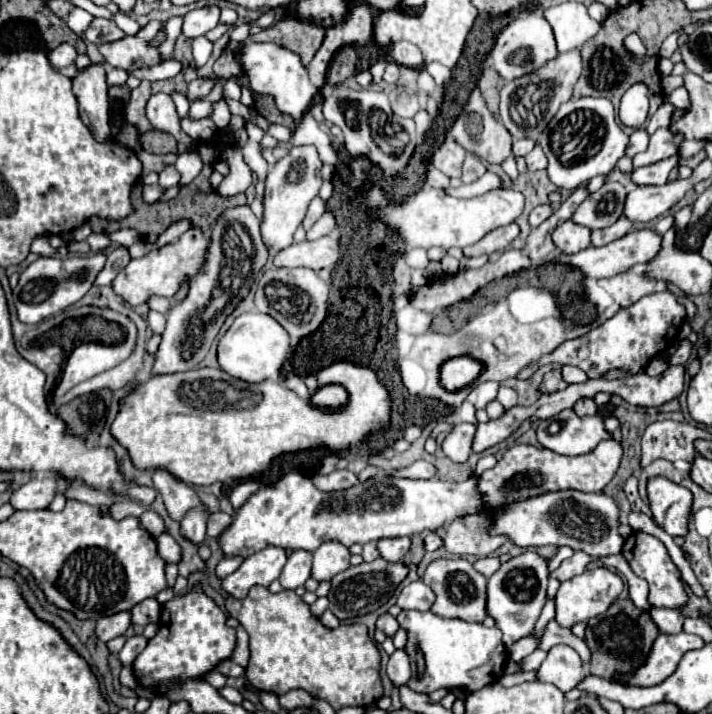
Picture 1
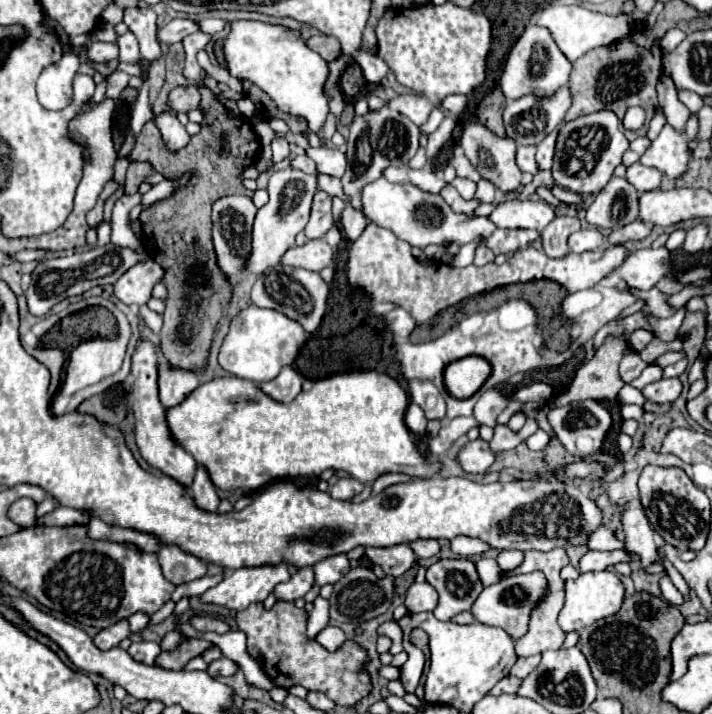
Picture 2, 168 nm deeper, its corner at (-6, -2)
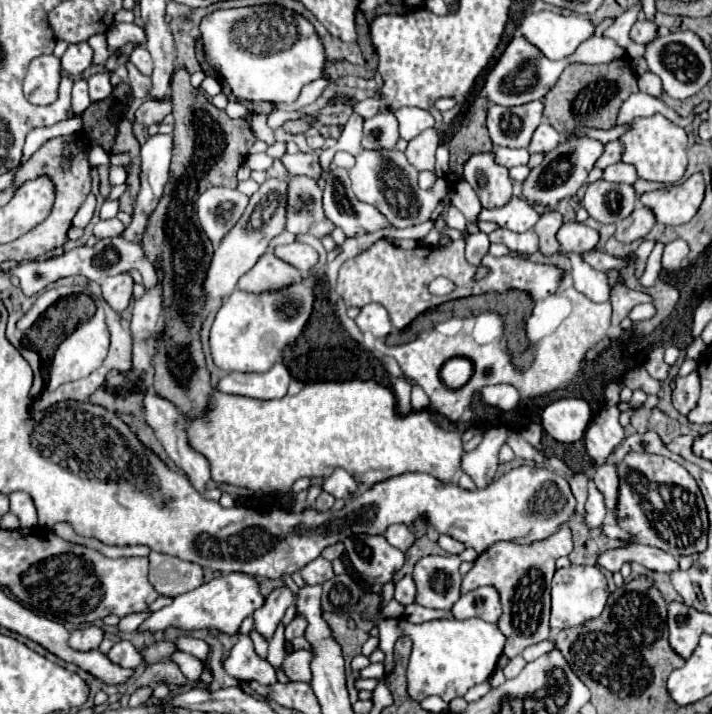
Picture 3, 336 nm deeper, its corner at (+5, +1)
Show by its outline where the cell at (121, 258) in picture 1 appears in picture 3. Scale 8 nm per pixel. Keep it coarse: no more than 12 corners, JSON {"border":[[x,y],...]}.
{"border":[[117,218],[101,220],[95,224],[97,238],[119,236],[123,224]]}

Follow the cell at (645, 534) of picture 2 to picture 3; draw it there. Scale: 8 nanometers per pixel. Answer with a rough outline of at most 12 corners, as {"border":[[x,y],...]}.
{"border":[[611,464],[593,466],[593,482],[605,508],[617,514],[619,476]]}

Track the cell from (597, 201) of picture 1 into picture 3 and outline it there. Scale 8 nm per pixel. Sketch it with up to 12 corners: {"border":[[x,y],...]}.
{"border":[[597,180],[583,206],[601,224],[619,224],[635,208],[633,186]]}

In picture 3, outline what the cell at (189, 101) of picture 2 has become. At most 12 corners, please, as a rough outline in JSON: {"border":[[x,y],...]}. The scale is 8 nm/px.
{"border":[[171,96],[143,102],[135,120],[151,126],[173,110]]}

